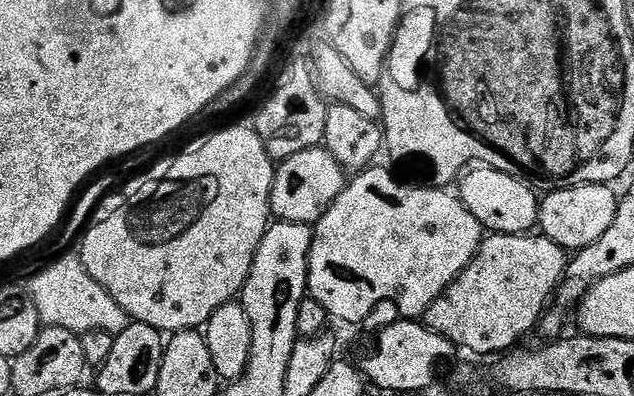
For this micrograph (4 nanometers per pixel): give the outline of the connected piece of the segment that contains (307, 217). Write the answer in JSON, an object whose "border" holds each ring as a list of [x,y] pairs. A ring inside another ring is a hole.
{"border":[[[325,147],[300,150],[300,154],[292,154],[292,158],[281,161],[274,173],[274,185],[270,195],[270,210],[275,221],[296,222],[297,224],[315,225],[340,198],[340,194],[348,183],[346,169],[332,158]]]}

